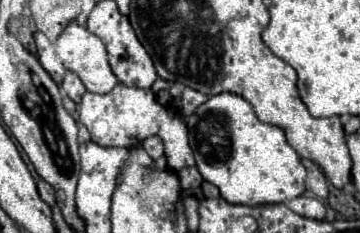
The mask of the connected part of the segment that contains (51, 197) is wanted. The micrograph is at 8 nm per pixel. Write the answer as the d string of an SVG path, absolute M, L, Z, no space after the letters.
M43 179L37 181L37 187L39 187L41 199L43 199L45 203L49 203L49 205L55 205L55 191L53 191L53 187L51 187L47 181L43 181Z

